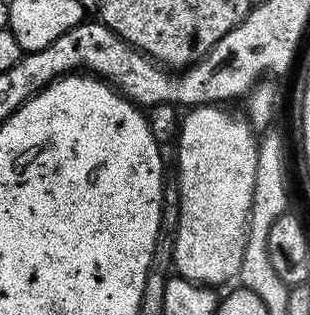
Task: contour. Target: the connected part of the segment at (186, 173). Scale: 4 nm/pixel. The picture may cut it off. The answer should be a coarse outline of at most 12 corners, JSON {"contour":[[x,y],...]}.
{"contour":[[225,105],[185,111],[177,277],[239,277],[259,139]]}

